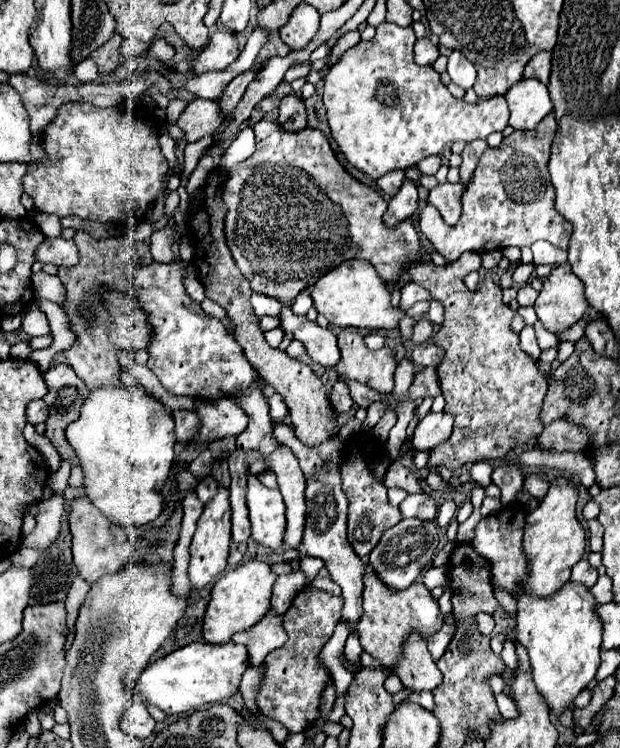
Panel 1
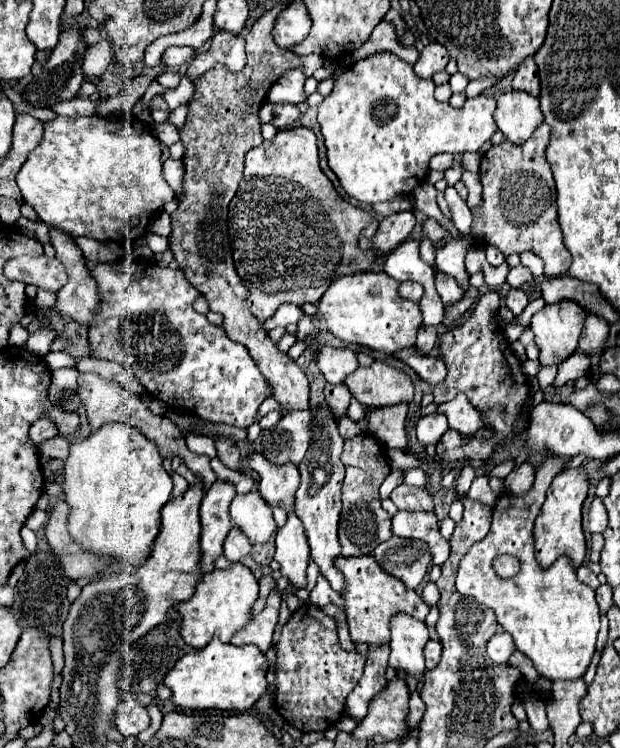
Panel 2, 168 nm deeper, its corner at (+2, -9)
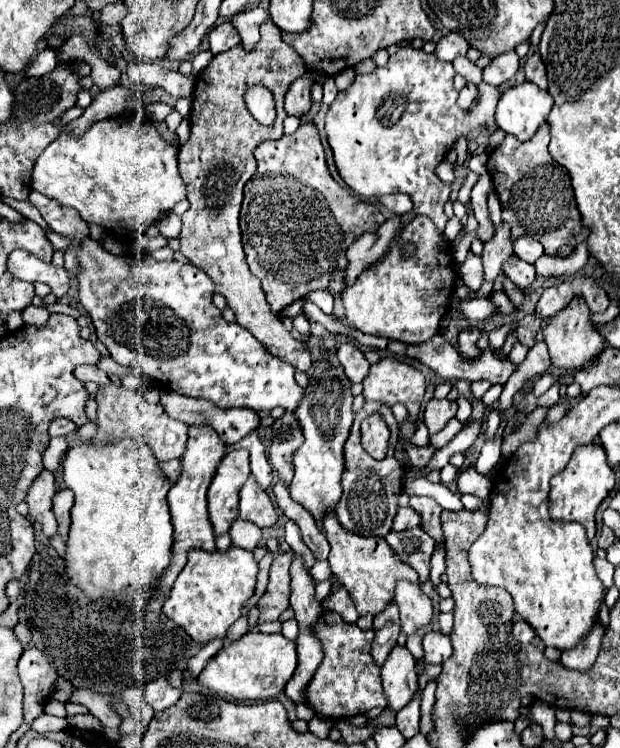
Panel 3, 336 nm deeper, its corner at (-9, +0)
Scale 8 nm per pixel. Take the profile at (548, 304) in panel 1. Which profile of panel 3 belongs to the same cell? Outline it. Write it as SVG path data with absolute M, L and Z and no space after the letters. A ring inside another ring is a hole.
M574 299L564 311L554 315L544 329L544 341L550 351L550 359L554 367L566 369L566 371L576 371L588 365L600 351L604 351L604 337L596 331L596 327L588 319L588 305L584 299Z

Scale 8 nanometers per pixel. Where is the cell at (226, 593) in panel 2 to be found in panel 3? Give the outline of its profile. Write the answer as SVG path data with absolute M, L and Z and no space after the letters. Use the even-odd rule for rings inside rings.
M230 547L228 551L200 551L188 553L188 563L174 581L170 599L164 601L164 615L182 627L192 641L208 643L214 637L224 639L228 627L240 617L242 605L254 595L258 563L252 551Z

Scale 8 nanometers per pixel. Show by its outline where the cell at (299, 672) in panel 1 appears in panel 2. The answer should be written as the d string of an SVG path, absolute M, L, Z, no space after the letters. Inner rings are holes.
M301 606L283 626L275 644L275 686L277 712L301 732L319 732L333 726L345 708L345 698L363 674L365 656L345 652L337 638L337 624L317 606Z

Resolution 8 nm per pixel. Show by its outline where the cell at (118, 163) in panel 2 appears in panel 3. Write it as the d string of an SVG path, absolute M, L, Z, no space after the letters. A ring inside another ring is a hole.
M104 119L82 137L60 135L50 143L34 165L32 189L76 209L86 223L102 225L107 234L144 233L162 213L186 199L176 155L178 151L148 121L132 125L122 119Z

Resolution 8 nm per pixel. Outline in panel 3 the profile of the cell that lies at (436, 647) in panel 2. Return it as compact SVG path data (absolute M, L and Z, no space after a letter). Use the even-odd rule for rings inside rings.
M432 631L424 637L424 663L442 665L452 655L450 639L438 631Z

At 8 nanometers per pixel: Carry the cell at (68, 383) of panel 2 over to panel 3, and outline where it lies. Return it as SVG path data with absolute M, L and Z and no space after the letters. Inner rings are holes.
M80 365L74 369L74 375L86 383L86 381L94 381L94 383L100 383L100 385L120 385L120 379L116 375L110 375L110 373L104 373L100 371L96 365Z

